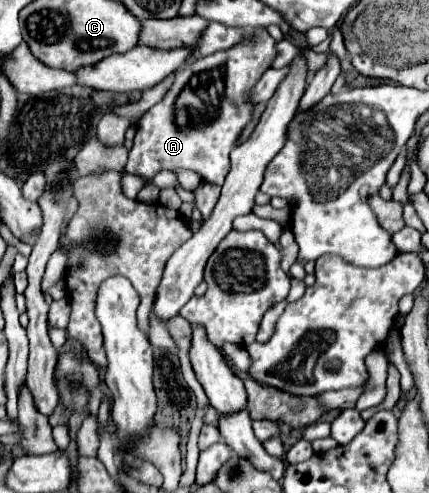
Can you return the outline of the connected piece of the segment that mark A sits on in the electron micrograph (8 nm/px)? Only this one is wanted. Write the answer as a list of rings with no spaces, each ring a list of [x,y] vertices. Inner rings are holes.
[[[256,31],[254,41],[240,43],[222,53],[206,55],[202,59],[196,59],[194,65],[190,63],[188,67],[174,73],[176,75],[174,83],[170,85],[170,89],[166,91],[162,101],[156,103],[152,109],[148,109],[136,124],[136,137],[134,137],[130,155],[128,155],[126,171],[142,177],[144,183],[152,183],[154,175],[162,169],[166,169],[166,171],[188,169],[188,171],[198,173],[202,177],[202,181],[222,185],[226,179],[226,173],[230,171],[230,151],[236,147],[236,141],[238,141],[240,133],[244,131],[244,127],[252,121],[252,113],[254,113],[254,103],[250,101],[252,87],[258,83],[262,73],[272,67],[274,45],[276,45],[276,41],[266,31]],[[184,91],[186,93],[190,91],[194,95],[194,101],[178,103],[178,99]]]

